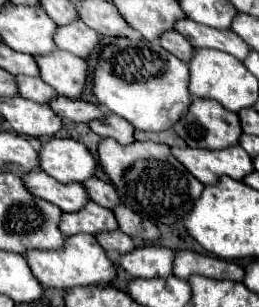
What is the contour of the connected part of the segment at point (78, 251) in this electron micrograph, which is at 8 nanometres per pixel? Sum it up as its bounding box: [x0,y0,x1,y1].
[24,233,116,289]

